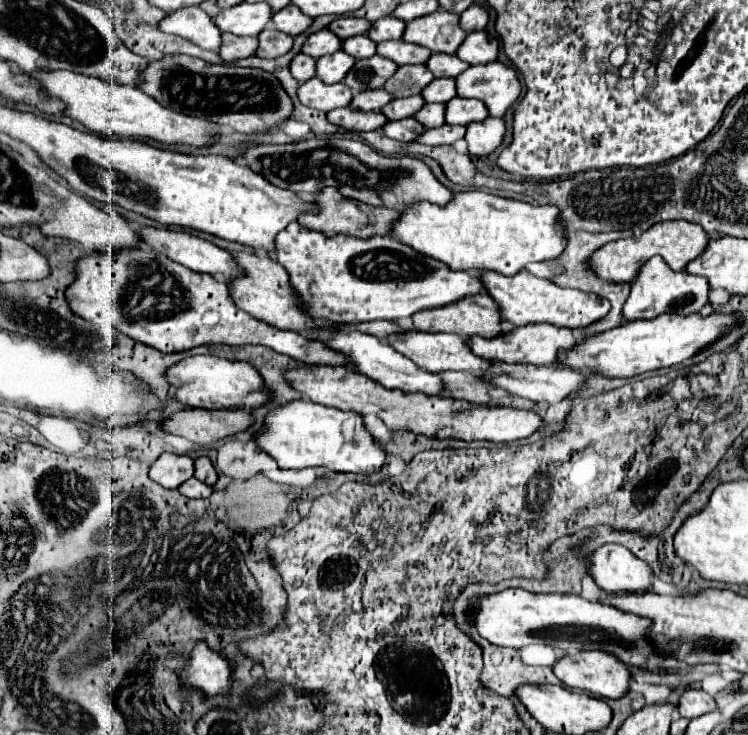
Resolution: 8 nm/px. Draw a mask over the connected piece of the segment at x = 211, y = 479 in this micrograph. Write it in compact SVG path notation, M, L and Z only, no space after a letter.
M209 457L195 459L195 477L207 485L213 485L217 481L217 471L215 471Z

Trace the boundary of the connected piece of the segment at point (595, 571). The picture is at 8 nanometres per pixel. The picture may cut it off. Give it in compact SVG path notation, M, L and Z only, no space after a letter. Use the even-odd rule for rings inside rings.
M605 543L587 555L581 547L573 547L573 553L587 561L587 573L607 593L651 589L653 571L649 565L619 543Z

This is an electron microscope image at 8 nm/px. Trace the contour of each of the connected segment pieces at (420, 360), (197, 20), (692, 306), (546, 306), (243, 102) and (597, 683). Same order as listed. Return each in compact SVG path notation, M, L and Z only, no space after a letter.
M415 331L407 333L407 337L387 337L387 343L415 361L421 369L427 371L443 371L443 369L453 369L453 371L471 371L471 373L483 373L489 367L489 361L477 357L471 353L471 349L465 345L463 337L455 337L451 333L425 333L425 331Z
M197 5L193 7L183 7L159 21L159 29L163 33L179 35L201 49L217 51L221 45L221 31L217 25L211 21L211 17Z
M651 257L643 269L635 275L635 279L629 283L631 295L623 303L623 319L653 319L663 313L697 313L703 305L707 305L707 293L709 285L705 277L689 275L685 271L671 271L661 257Z
M481 271L479 277L483 277L483 285L487 285L487 293L503 309L503 321L515 327L527 325L527 323L551 323L557 327L575 329L605 317L609 311L609 301L603 297L597 297L595 293L563 289L549 279L539 279L527 271L519 271L509 277L491 273L491 271Z
M167 55L159 61L147 63L139 75L139 89L163 103L163 107L219 125L229 125L239 133L269 131L277 123L285 121L293 109L293 103L283 91L281 83L263 69L211 65L203 59L187 55Z
M579 651L573 655L565 655L553 663L553 673L563 685L567 685L571 689L589 691L593 695L601 695L601 697L609 697L609 699L623 697L627 693L629 681L631 681L629 669L623 663L619 663L615 657L611 657L611 653L603 653L603 651Z

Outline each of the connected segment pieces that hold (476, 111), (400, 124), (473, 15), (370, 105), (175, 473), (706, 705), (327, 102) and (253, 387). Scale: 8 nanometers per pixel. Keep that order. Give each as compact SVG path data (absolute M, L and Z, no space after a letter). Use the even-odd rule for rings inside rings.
M453 97L447 101L445 123L449 125L467 125L471 121L483 121L487 117L487 109L479 99L461 99Z
M411 117L399 119L399 121L387 121L387 125L383 125L383 135L391 137L391 139L397 139L401 143L413 141L423 131L425 131L425 127L421 123L417 123L415 119L411 119Z
M471 5L471 7L467 7L467 9L459 15L459 27L465 29L467 33L485 29L487 21L489 21L489 15L487 15L487 11L485 11L481 5Z
M373 89L367 93L359 93L353 97L351 101L351 109L359 109L359 111L379 111L383 105L387 105L393 97L383 91L383 89Z
M163 453L149 469L149 477L167 489L179 487L191 475L193 475L193 459L175 453Z
M687 687L681 697L679 697L679 703L677 703L677 711L681 717L687 717L687 719L693 719L693 717L699 717L699 715L705 715L709 711L715 711L717 709L717 703L711 695L707 695L703 689L693 689L693 687Z
M313 77L311 81L299 83L297 97L303 105L327 113L327 111L337 109L337 107L347 107L353 95L351 95L351 89L347 89L345 83L327 85L321 79Z
M191 355L171 365L165 373L165 381L175 389L175 399L181 405L195 409L243 409L251 411L263 405L267 399L261 375L253 365L235 363L213 355Z

